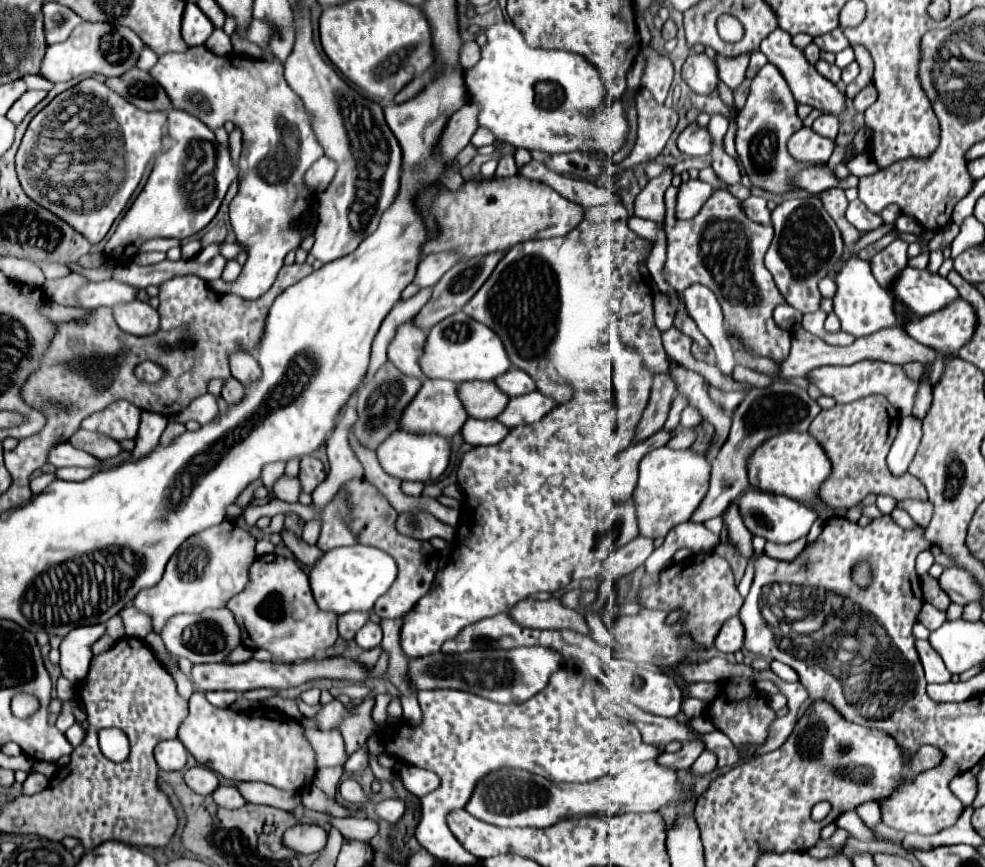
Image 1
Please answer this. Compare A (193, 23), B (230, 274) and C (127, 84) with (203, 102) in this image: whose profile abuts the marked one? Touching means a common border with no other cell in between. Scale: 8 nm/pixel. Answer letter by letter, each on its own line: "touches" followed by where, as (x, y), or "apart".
A: touches (196, 45)
B: touches (234, 279)
C: touches (163, 88)

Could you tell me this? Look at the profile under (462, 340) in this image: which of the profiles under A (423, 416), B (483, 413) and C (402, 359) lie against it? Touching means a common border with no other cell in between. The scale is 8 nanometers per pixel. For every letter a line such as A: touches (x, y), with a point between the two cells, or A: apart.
A: touches (443, 379)
B: touches (476, 379)
C: touches (421, 355)

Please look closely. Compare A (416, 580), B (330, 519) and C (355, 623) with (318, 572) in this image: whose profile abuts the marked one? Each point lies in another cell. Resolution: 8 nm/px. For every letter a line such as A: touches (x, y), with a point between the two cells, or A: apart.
A: touches (391, 557)
B: touches (339, 546)
C: touches (353, 611)

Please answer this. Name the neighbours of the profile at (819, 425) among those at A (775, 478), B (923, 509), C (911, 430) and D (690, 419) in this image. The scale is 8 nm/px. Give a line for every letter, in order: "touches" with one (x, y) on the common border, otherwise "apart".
A: touches (828, 475)
B: touches (913, 498)
C: touches (889, 450)
D: apart

